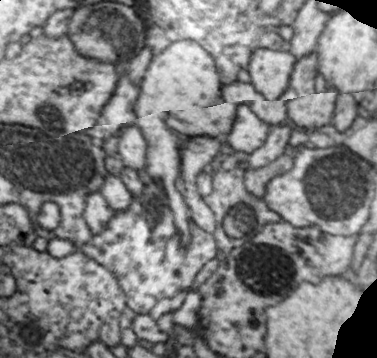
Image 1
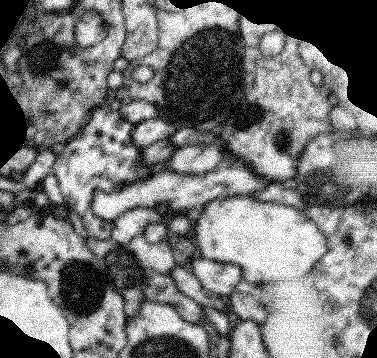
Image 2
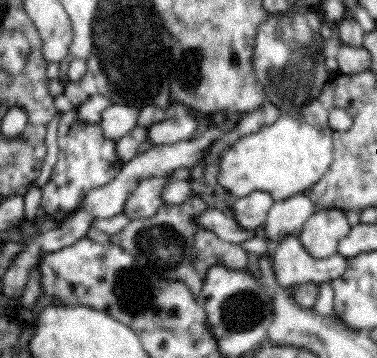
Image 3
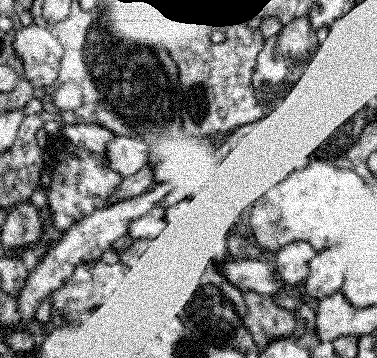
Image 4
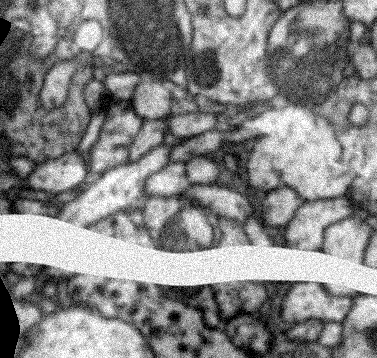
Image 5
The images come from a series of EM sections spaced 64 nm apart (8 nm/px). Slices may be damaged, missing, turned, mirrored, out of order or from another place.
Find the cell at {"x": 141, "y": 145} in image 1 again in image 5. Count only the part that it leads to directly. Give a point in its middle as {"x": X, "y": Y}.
{"x": 184, "y": 126}

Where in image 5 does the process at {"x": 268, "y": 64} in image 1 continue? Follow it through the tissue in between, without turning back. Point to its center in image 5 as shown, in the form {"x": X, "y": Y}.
{"x": 345, "y": 246}

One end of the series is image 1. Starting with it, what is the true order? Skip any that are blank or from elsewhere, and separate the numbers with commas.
1, 2, 3, 4, 5

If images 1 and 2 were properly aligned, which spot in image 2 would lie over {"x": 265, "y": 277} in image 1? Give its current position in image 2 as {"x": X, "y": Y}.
{"x": 74, "y": 285}

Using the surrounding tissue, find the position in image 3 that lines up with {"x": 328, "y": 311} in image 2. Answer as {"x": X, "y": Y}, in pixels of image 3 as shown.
{"x": 367, "y": 181}

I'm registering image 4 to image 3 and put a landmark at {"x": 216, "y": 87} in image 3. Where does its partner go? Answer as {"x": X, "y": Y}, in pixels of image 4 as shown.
{"x": 220, "y": 108}

